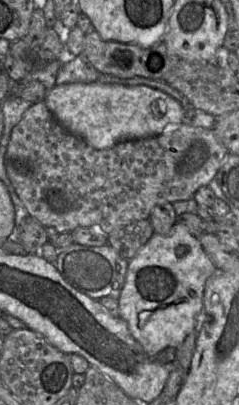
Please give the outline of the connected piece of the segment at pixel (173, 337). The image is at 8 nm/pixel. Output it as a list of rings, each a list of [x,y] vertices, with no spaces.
[[[178,221],[165,234],[156,234],[129,260],[125,284],[119,297],[119,317],[128,324],[131,335],[152,358],[166,348],[178,348],[200,322],[207,280],[216,267],[199,240]]]

